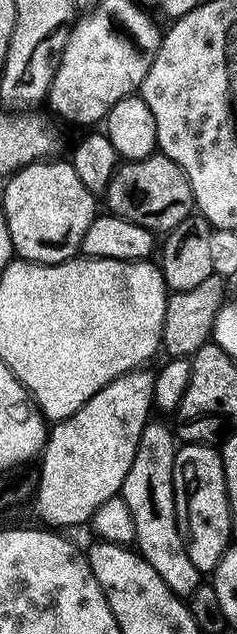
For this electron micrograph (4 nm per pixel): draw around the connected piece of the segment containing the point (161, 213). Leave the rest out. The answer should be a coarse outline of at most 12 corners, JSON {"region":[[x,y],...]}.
{"region":[[161,152],[121,163],[109,213],[167,234],[193,213],[187,174]]}

